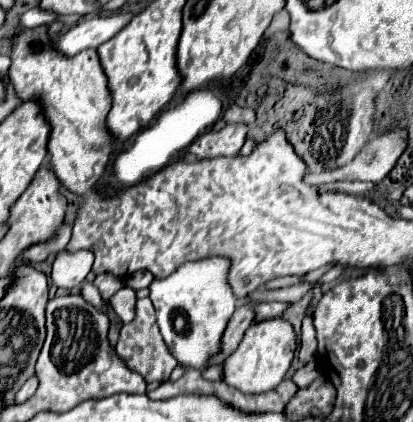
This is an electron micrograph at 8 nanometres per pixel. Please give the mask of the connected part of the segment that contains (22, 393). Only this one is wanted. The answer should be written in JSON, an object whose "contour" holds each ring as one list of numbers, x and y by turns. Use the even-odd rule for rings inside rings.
{"contour":[[32,376,20,390,18,390,18,394,16,394,16,402,26,402,34,392,36,392,36,388,38,388,38,380]]}

